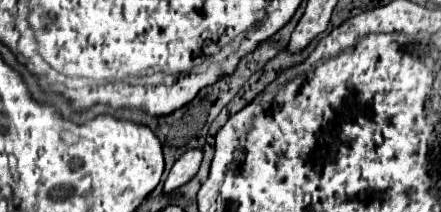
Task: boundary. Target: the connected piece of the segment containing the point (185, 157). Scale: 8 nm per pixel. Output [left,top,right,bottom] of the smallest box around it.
[164,149,202,193]

